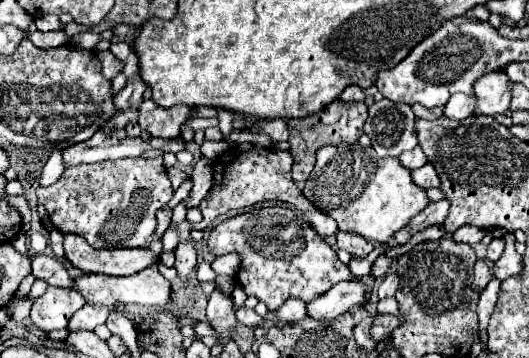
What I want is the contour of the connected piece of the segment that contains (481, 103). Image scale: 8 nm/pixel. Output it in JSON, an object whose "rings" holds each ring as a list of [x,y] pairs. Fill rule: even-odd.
{"rings":[[[492,72],[484,74],[474,84],[476,96],[476,114],[492,116],[498,112],[506,112],[510,108],[510,90],[508,90],[508,76],[506,72]]]}

